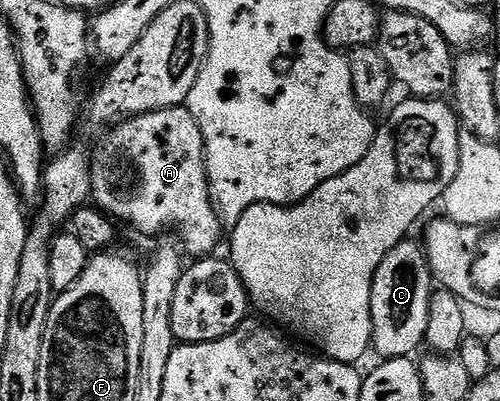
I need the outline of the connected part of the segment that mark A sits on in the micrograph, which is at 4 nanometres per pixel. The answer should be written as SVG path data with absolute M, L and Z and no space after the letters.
M186 106L166 108L133 116L130 120L114 125L108 132L111 133L100 142L99 149L91 152L91 195L94 207L100 208L116 221L124 220L132 224L137 231L147 236L155 236L166 228L172 228L179 235L178 243L188 257L210 257L219 239L222 236L224 239L225 225L211 200L211 185L207 182L207 157L203 155L203 135L201 126L197 126L197 118L193 118Z

